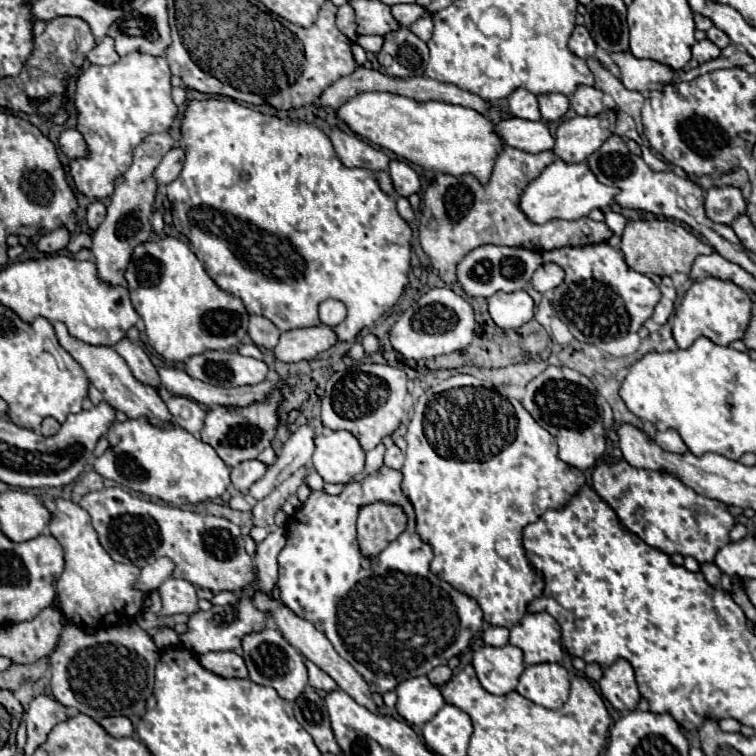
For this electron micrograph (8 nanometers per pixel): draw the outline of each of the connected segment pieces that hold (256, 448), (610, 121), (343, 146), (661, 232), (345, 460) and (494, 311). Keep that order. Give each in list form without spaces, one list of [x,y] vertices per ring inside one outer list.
[[[286,379],[284,387],[274,389],[264,401],[250,403],[246,407],[222,407],[222,405],[218,405],[218,407],[208,409],[204,429],[202,429],[202,441],[208,443],[228,467],[236,467],[238,463],[242,463],[246,459],[256,459],[258,453],[262,453],[266,447],[270,447],[270,443],[276,435],[276,425],[278,425],[276,409],[280,407],[286,393],[292,391],[292,387],[294,387],[294,383]]]
[[[606,109],[592,117],[572,117],[560,123],[556,129],[554,153],[566,163],[586,161],[598,147],[614,133],[616,111]]]
[[[332,127],[330,141],[334,145],[338,159],[346,167],[364,167],[370,171],[388,171],[390,159],[386,157],[386,153],[372,147],[370,143],[362,141],[360,137],[356,137],[352,133],[344,133],[338,127]]]
[[[652,219],[652,221],[628,221],[626,229],[622,233],[620,251],[628,263],[630,269],[638,273],[656,273],[660,277],[672,275],[672,273],[688,273],[696,255],[708,255],[712,253],[712,247],[702,243],[698,237],[694,237],[690,231],[686,231],[682,225],[676,225],[666,219]]]
[[[334,431],[330,435],[318,435],[314,439],[314,455],[312,455],[312,463],[314,463],[314,469],[318,471],[318,475],[326,481],[326,483],[350,483],[352,477],[360,475],[362,469],[364,469],[364,449],[360,447],[358,439],[354,435],[350,435],[348,431]]]
[[[526,291],[502,293],[488,299],[490,317],[502,329],[518,329],[534,317],[534,301]]]

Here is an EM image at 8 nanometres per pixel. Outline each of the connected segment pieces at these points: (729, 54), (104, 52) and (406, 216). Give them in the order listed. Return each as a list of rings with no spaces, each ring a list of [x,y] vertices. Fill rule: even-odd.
[[[734,45],[722,49],[722,67],[746,67],[752,63],[754,57],[750,57],[746,51],[736,51]]]
[[[106,37],[104,41],[100,41],[90,53],[88,53],[88,61],[94,65],[114,65],[118,61],[118,53],[114,51],[112,39]]]
[[[399,196],[396,201],[397,211],[400,216],[407,222],[411,222],[414,217],[415,213],[408,201],[408,198]]]

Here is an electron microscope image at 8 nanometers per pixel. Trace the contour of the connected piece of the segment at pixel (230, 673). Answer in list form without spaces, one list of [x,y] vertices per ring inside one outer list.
[[[216,651],[216,653],[204,653],[198,657],[200,663],[210,669],[212,673],[216,675],[222,675],[222,677],[242,677],[246,679],[248,677],[248,671],[246,671],[246,665],[244,665],[244,659],[234,653],[234,651]]]

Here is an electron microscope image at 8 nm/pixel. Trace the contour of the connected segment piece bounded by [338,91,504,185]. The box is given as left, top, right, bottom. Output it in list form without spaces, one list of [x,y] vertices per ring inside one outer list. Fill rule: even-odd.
[[[360,93],[338,109],[338,117],[358,135],[370,139],[410,163],[446,175],[474,175],[482,185],[488,183],[496,157],[502,153],[502,137],[484,115],[474,109],[442,101],[414,101],[392,93]]]

